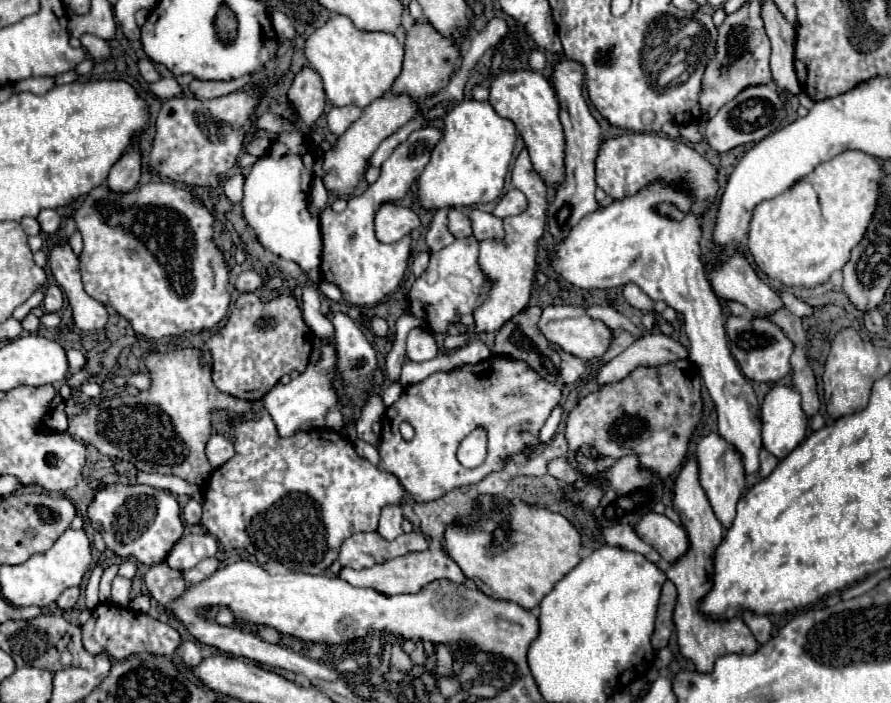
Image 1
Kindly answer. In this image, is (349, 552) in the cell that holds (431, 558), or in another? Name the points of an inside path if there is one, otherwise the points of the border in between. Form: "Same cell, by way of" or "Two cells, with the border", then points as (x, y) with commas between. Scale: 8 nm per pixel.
Two cells, with the border (342, 567), (352, 569), (370, 568), (378, 563), (383, 563), (408, 553), (425, 551), (429, 549), (432, 543)

